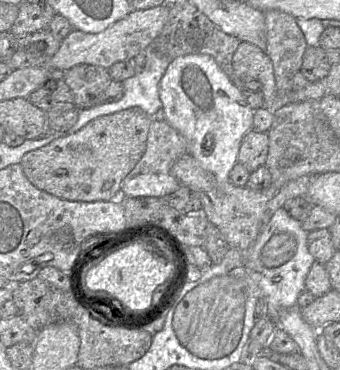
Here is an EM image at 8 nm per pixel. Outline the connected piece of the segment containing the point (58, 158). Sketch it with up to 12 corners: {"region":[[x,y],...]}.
{"region":[[132,107],[26,153],[39,190],[117,200],[151,117]]}

